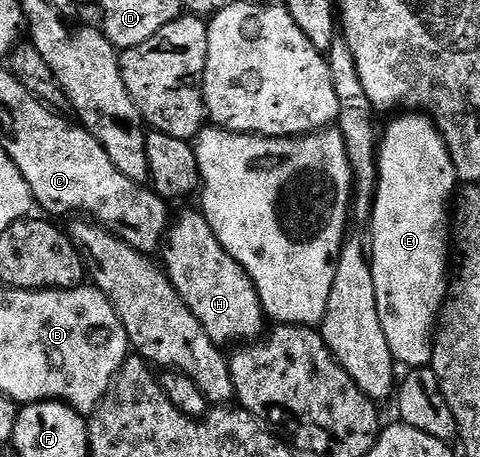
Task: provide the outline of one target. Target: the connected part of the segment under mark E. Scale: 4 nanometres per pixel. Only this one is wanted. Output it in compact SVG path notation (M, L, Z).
M403 112L392 118L395 119L377 142L379 186L369 219L369 257L373 288L377 288L377 316L381 316L385 340L389 340L389 348L400 367L430 367L433 335L449 285L449 207L457 190L455 165L432 119L418 112Z

